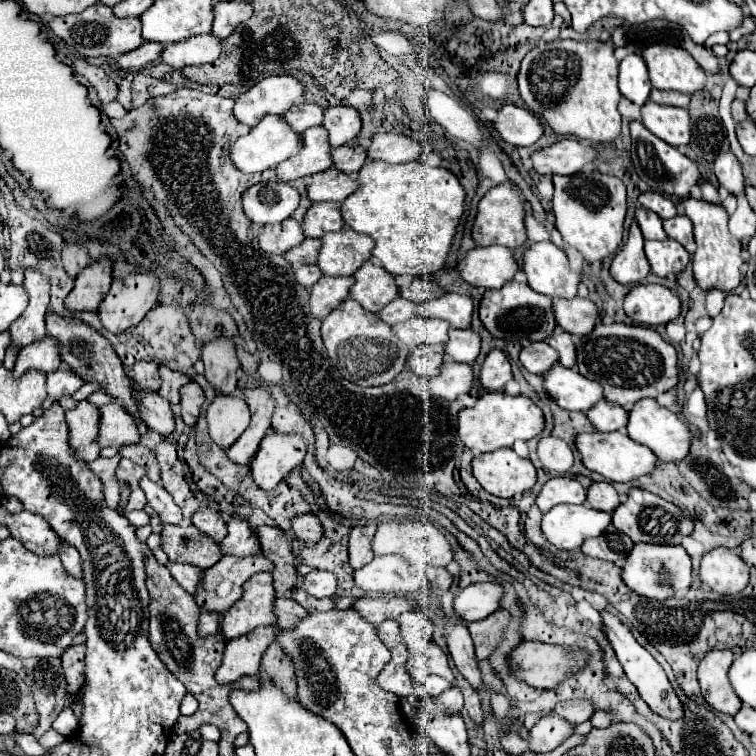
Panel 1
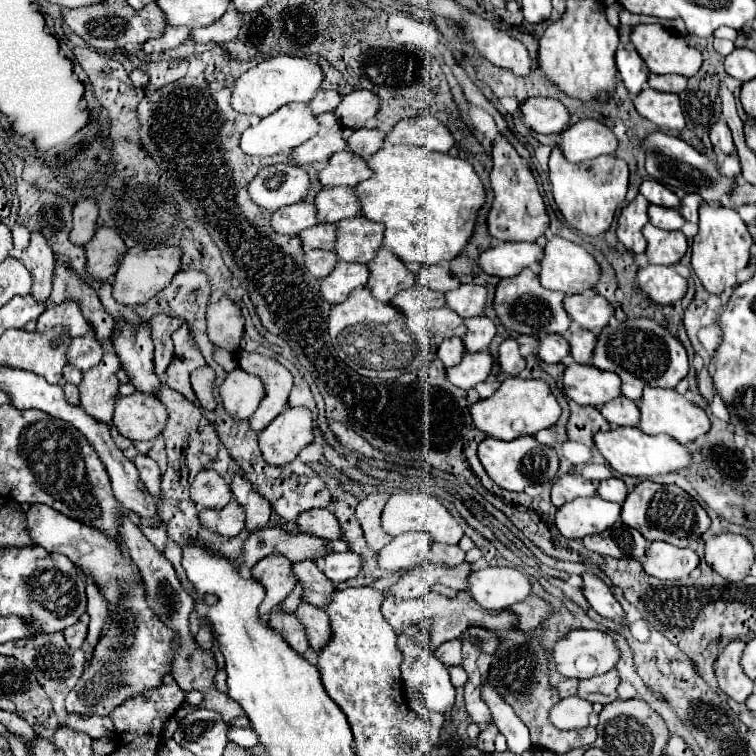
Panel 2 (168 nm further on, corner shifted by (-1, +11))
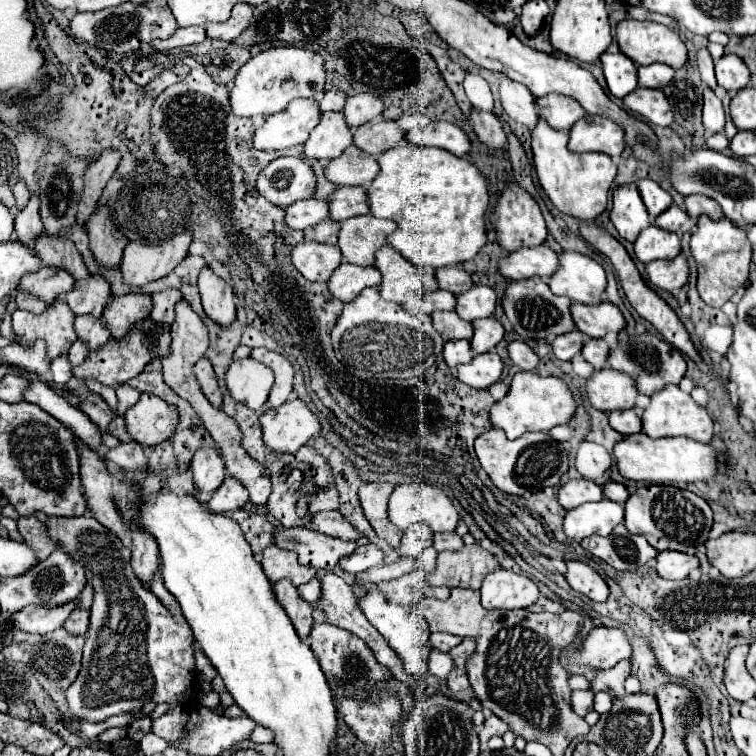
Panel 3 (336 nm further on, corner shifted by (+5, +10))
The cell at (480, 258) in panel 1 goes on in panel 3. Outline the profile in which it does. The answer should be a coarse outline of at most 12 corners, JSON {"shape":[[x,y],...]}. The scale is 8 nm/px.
{"shape":[[547,245],[521,247],[499,261],[505,279],[549,277],[557,253]]}

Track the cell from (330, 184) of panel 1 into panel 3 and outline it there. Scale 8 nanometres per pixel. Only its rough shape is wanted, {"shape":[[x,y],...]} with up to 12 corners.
{"shape":[[349,145],[331,159],[325,177],[337,187],[367,187],[377,177],[375,157]]}

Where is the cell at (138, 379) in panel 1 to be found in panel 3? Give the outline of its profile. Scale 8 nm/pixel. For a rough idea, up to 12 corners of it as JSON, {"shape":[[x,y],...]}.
{"shape":[[177,289],[153,295],[151,319],[159,327],[169,327],[175,305],[181,301]]}

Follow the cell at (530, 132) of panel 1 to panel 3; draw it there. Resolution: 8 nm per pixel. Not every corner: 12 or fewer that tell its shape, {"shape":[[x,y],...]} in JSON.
{"shape":[[555,93],[537,99],[539,117],[569,131],[585,115],[577,101]]}

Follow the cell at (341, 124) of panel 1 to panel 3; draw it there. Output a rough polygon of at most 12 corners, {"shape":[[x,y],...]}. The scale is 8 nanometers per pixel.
{"shape":[[369,93],[347,97],[349,127],[381,115],[383,101]]}

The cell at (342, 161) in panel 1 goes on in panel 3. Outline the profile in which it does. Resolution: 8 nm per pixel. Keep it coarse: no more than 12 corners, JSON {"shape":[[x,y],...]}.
{"shape":[[393,121],[365,123],[353,143],[373,157],[405,141]]}

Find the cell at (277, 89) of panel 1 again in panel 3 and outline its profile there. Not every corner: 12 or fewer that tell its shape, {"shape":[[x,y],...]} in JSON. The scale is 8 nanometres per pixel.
{"shape":[[257,53],[229,93],[237,117],[273,115],[325,85],[319,53]]}

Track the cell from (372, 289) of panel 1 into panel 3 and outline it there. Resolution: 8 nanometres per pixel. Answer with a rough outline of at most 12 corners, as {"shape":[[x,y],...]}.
{"shape":[[389,245],[377,251],[379,293],[401,303],[437,289],[433,273]]}

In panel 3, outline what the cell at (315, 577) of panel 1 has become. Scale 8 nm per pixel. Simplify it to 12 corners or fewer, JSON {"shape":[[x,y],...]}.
{"shape":[[367,543],[339,561],[345,573],[357,575],[381,565],[383,553]]}

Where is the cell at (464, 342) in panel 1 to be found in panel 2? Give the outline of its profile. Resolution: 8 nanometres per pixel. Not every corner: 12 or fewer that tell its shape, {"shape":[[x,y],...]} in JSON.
{"shape":[[467,318],[467,352],[489,348],[497,334],[493,320]]}

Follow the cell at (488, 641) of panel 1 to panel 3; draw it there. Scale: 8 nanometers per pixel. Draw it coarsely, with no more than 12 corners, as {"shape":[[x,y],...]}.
{"shape":[[539,597],[529,611],[561,613],[565,607],[557,601]]}

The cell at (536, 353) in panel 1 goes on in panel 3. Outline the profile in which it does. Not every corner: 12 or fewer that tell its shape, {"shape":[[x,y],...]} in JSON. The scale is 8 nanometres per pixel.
{"shape":[[569,331],[553,339],[553,355],[569,361],[581,353],[585,335]]}

